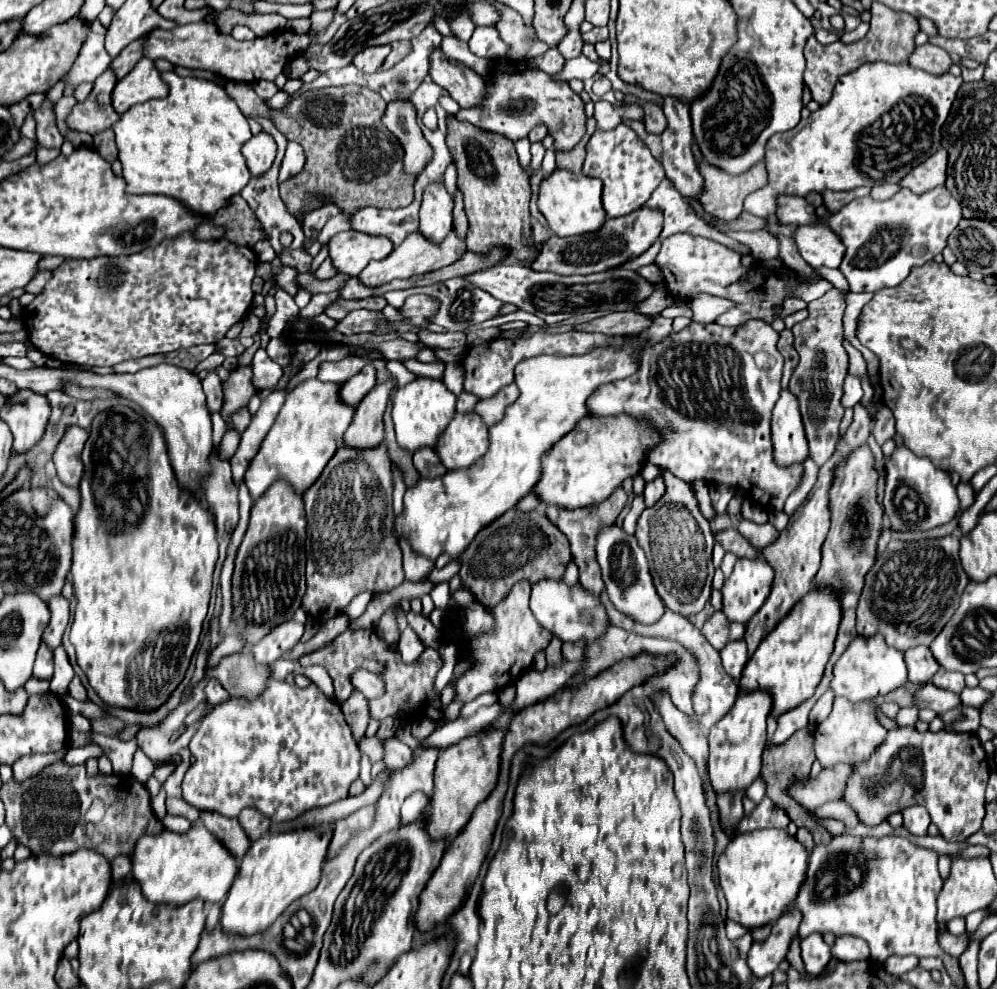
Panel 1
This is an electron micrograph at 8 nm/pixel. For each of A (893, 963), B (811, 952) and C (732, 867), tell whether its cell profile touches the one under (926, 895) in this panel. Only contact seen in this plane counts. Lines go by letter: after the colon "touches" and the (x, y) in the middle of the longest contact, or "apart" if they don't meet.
A: touches (901, 955)
B: touches (811, 934)
C: touches (802, 881)

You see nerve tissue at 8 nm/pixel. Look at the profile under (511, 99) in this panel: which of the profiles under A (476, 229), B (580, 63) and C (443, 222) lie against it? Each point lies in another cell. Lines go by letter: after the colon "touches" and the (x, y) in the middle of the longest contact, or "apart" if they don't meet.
A: touches (483, 130)
B: touches (559, 80)
C: apart

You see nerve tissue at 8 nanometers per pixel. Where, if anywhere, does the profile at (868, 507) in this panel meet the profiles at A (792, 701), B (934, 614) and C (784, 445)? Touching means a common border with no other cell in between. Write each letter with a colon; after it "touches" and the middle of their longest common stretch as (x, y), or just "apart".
A: touches (835, 589)
B: touches (866, 575)
C: apart

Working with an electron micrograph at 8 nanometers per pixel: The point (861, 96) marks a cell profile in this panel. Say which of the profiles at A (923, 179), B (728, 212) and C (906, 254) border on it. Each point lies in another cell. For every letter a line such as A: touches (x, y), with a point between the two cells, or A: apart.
A: touches (917, 164)
B: touches (758, 189)
C: touches (785, 193)

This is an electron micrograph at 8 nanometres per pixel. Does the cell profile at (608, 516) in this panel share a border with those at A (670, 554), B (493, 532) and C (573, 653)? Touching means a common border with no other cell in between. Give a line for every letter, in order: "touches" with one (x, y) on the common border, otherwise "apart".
A: apart
B: touches (561, 533)
C: apart

